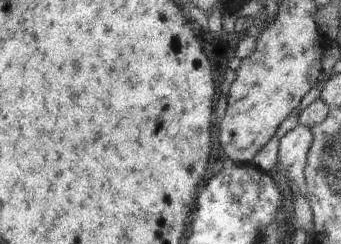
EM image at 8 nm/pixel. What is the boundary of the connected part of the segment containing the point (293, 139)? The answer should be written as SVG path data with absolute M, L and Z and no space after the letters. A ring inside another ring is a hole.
M298 124L280 139L278 163L286 169L288 180L292 181L302 195L306 195L307 183L304 170L307 164L307 155L313 139L311 128Z

